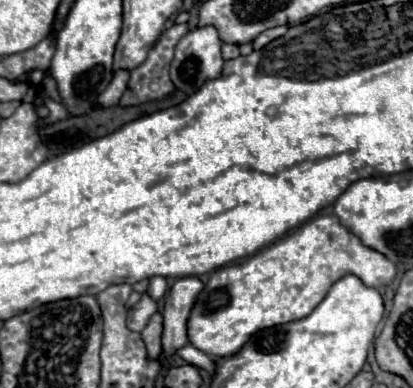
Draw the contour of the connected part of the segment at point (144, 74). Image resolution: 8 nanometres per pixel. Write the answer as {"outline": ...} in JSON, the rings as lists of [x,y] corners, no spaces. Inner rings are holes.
{"outline":[[[186,24],[170,26],[162,32],[160,40],[148,52],[148,58],[134,70],[130,70],[130,80],[124,96],[120,98],[120,106],[138,106],[152,100],[162,100],[174,94],[174,84],[170,80],[170,64],[174,58],[176,42],[188,32]],[[138,100],[138,102],[130,102]]]}

